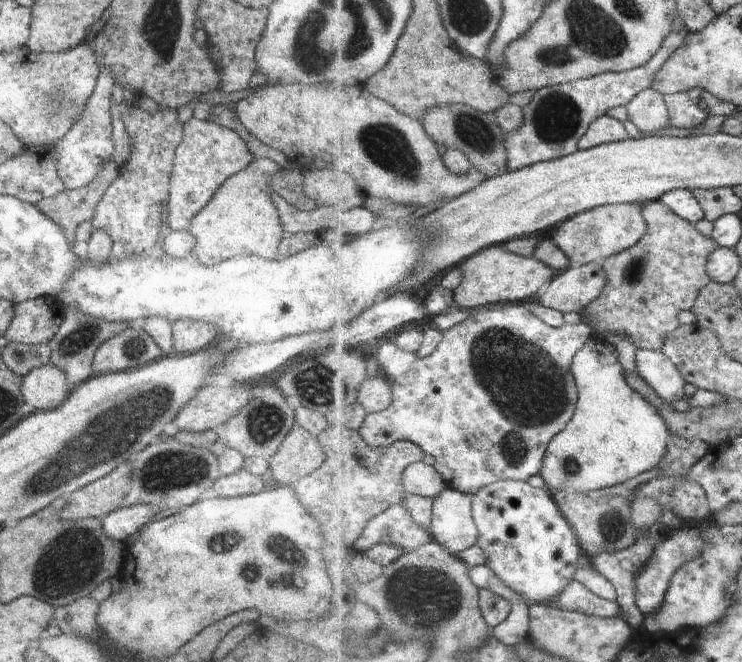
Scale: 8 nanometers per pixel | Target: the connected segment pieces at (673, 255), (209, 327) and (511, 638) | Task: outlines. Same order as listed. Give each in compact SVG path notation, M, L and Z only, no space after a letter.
M661 200L643 205L645 217L649 222L647 236L638 245L602 262L611 282L603 296L580 315L580 322L590 325L597 335L623 335L629 337L638 348L660 351L664 337L680 328L682 312L693 310L703 288L713 281L708 265L711 254L716 252L721 244L713 236L702 234L696 228L695 222L680 216Z
M194 319L175 320L171 327L178 354L202 350L210 346L216 336L221 336L213 324Z
M524 601L514 604L511 616L494 631L504 644L515 646L523 643L531 632L531 607Z

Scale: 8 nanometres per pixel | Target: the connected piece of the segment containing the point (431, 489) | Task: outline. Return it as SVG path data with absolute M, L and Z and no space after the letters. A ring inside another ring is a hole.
M424 461L408 466L404 471L403 481L408 493L430 496L432 499L449 486L447 475Z

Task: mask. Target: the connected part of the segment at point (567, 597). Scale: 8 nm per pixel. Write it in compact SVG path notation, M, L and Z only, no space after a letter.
M576 580L567 586L567 589L554 599L550 607L565 611L580 611L599 617L620 618L622 606L619 601L611 601L594 594L585 584Z

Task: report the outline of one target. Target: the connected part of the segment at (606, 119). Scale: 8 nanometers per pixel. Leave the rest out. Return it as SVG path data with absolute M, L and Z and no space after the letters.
M604 115L598 121L594 121L587 136L579 142L579 147L585 151L600 145L627 141L628 139L630 139L630 134L628 134L624 123L620 119Z

